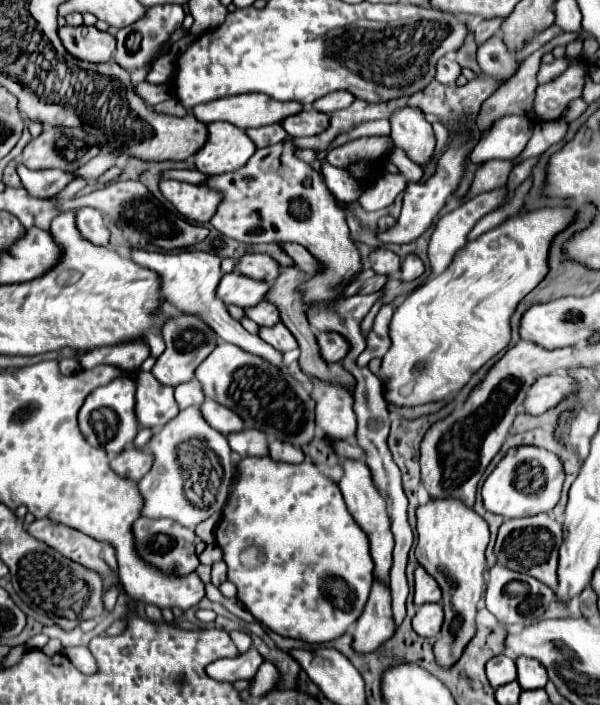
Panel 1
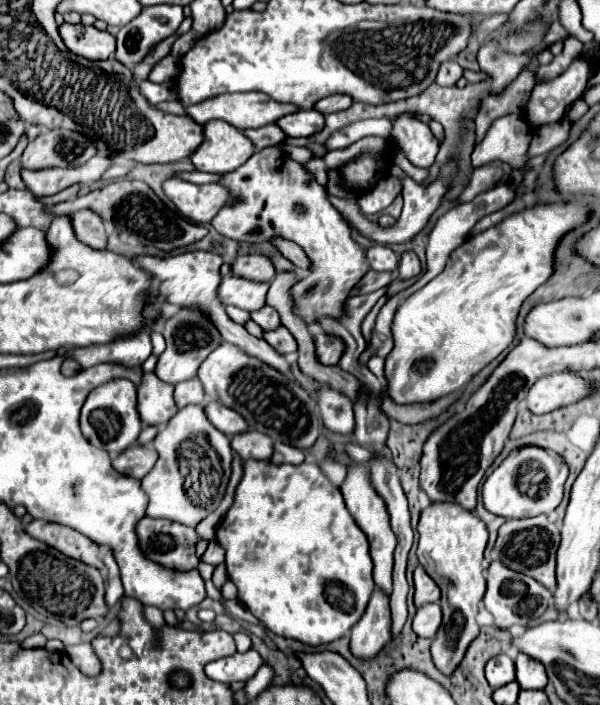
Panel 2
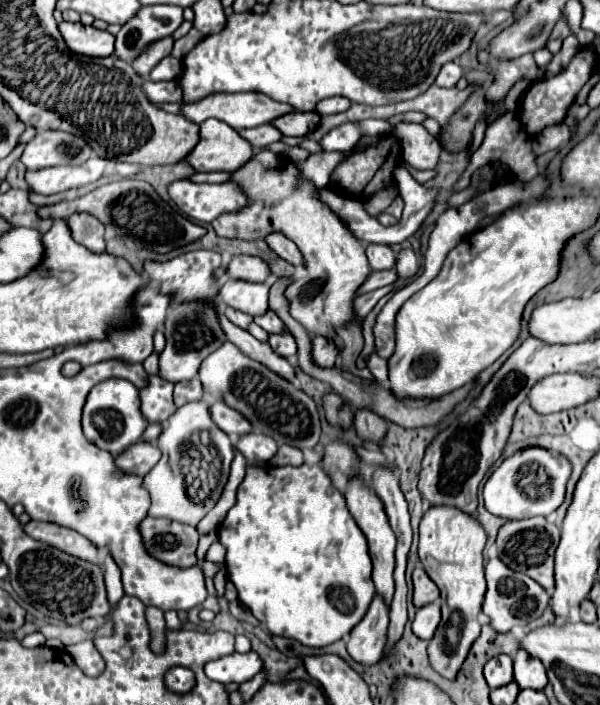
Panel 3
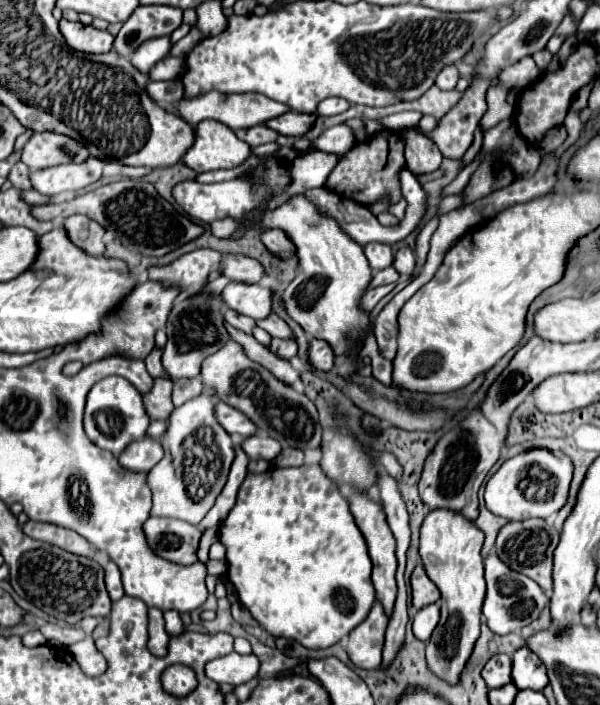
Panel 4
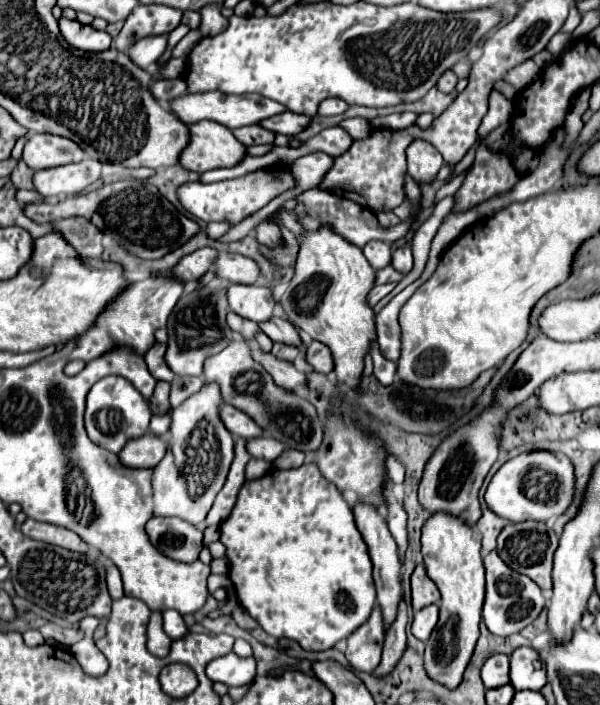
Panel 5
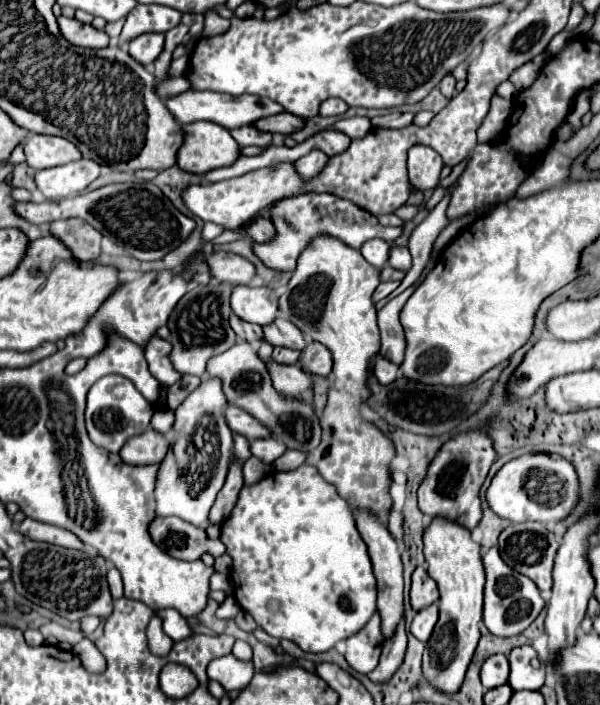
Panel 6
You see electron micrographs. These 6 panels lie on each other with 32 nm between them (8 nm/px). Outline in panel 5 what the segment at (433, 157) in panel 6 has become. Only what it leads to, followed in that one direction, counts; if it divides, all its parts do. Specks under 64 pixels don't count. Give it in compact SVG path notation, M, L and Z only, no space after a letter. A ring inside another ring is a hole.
M416 138L410 142L410 146L406 148L406 156L408 156L408 174L418 184L432 182L436 172L444 164L440 152L436 152L436 148L422 138Z

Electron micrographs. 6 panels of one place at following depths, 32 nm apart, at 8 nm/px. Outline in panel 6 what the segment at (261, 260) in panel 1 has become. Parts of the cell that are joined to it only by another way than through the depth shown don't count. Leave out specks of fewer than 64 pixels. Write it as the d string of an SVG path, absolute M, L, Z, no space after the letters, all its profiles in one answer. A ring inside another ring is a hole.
M218 250L216 256L212 256L210 272L214 278L230 284L248 284L256 276L256 266L232 252Z

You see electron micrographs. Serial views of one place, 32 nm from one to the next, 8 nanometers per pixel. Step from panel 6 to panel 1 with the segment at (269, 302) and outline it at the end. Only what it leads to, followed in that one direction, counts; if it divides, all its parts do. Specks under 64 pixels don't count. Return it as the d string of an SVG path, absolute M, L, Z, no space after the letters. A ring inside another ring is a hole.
M228 272L222 276L216 296L224 304L236 304L240 308L258 304L262 296L268 292L268 284L260 280L250 280L248 276L240 276L240 272Z

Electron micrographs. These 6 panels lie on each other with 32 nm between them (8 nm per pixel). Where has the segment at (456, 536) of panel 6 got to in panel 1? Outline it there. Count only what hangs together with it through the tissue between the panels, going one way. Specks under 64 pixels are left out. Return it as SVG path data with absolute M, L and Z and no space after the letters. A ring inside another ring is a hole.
M432 498L428 504L418 506L416 510L416 558L420 566L440 584L444 598L444 624L434 646L436 658L440 666L452 666L468 640L476 632L476 604L480 600L482 590L482 574L486 568L486 546L488 546L488 522L474 510L462 504L460 498Z

